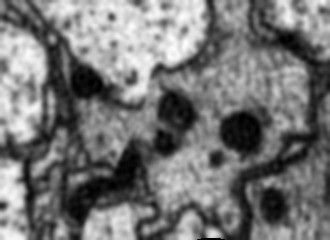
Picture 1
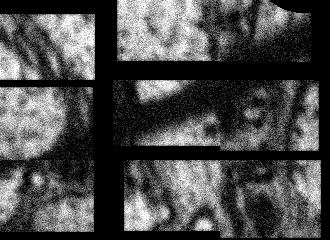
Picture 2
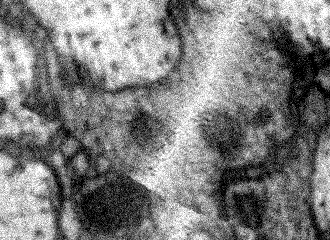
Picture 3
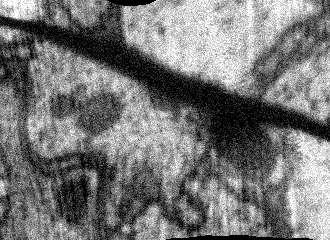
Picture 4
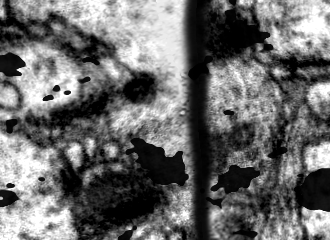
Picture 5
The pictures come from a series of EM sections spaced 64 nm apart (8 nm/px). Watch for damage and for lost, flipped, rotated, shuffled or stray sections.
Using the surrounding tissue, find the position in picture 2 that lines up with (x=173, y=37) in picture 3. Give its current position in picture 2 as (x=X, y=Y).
(x=206, y=52)

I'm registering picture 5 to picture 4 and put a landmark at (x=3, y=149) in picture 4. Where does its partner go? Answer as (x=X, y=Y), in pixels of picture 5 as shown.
(x=298, y=166)

